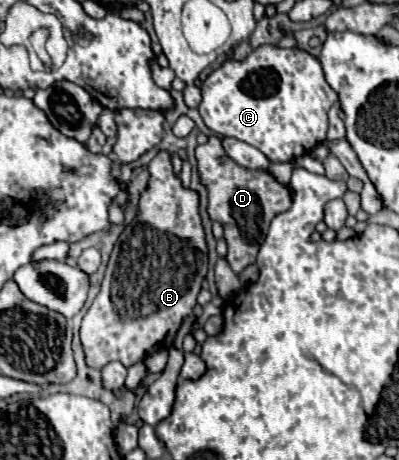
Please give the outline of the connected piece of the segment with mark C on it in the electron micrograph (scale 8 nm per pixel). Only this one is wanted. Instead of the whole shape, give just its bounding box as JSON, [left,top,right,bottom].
[198,45,336,163]

